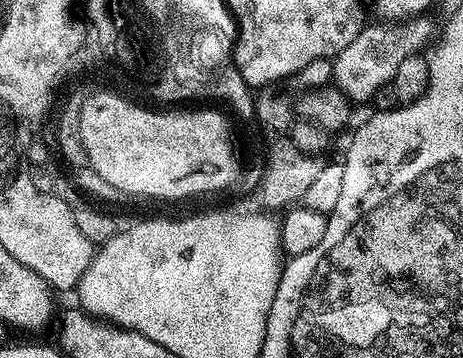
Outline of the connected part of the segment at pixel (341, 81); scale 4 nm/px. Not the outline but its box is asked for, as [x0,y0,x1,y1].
[332,16,436,104]

